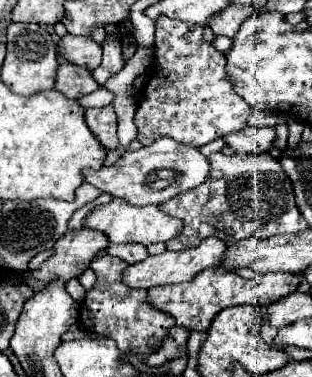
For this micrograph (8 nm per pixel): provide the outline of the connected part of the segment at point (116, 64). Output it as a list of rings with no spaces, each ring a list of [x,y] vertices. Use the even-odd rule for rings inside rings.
[[[107,35],[105,41],[103,41],[103,61],[97,69],[91,71],[91,75],[95,77],[95,81],[99,85],[103,85],[111,75],[115,75],[117,71],[123,69],[123,57],[121,57],[121,43],[117,37],[113,35]]]

